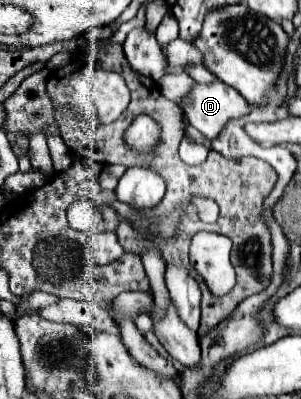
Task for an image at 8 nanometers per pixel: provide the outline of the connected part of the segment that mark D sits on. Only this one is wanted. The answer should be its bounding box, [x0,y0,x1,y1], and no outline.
[180,80,250,140]

